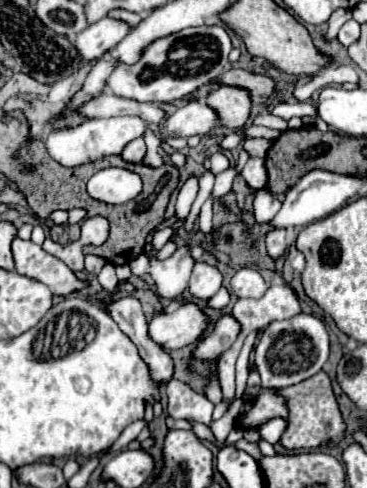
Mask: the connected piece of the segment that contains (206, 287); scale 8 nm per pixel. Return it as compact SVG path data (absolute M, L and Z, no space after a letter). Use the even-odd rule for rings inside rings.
M195 263L191 279L189 279L189 291L195 299L209 299L213 297L221 287L221 273L215 265L209 263Z

